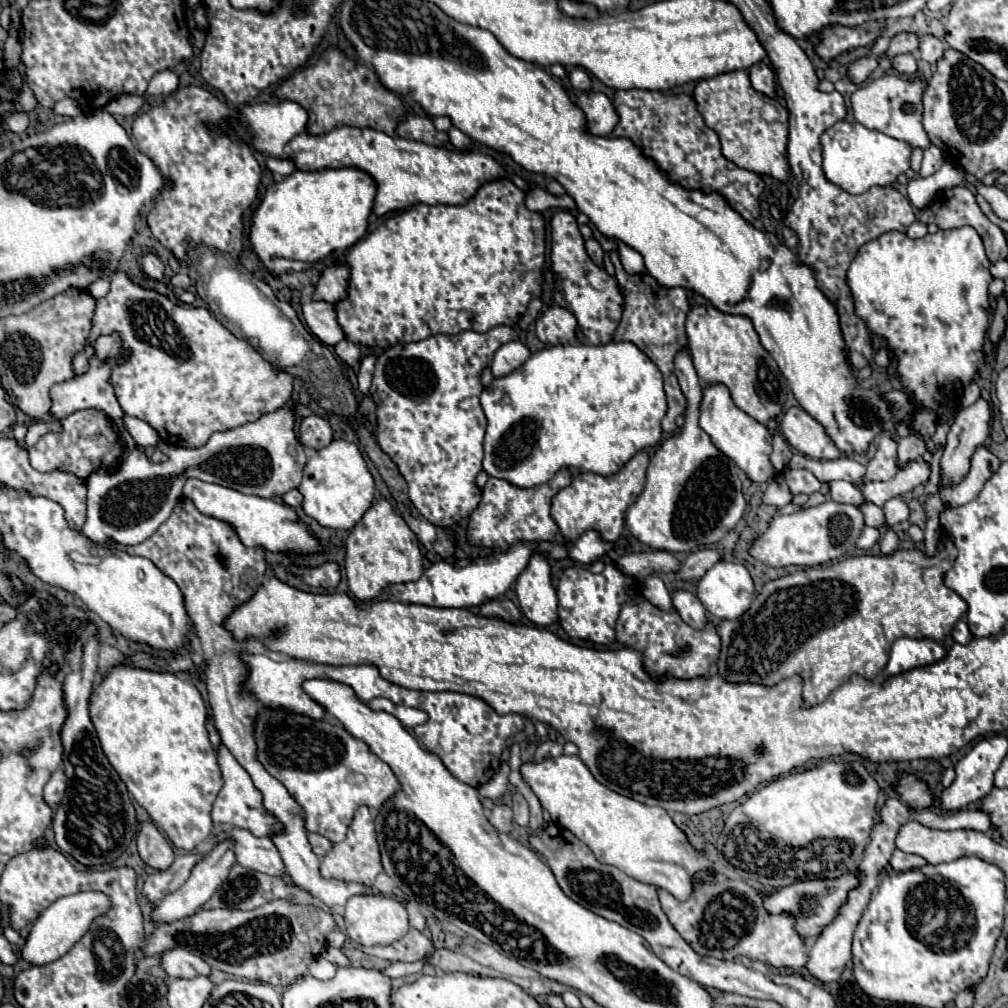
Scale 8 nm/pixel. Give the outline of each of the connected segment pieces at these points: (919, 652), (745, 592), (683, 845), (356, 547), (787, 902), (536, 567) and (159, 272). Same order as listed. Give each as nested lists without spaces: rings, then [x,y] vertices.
[[[900,638],[894,642],[890,660],[884,668],[884,678],[898,676],[902,672],[934,664],[946,656],[946,650],[928,638],[914,640],[914,638]]]
[[[722,560],[700,578],[696,596],[716,618],[736,620],[752,604],[754,582],[742,564]]]
[[[562,754],[540,762],[530,760],[520,766],[520,774],[556,824],[582,840],[600,862],[612,864],[640,882],[664,888],[678,900],[686,900],[692,892],[692,876],[698,870],[712,868],[712,862],[686,842],[684,832],[664,808],[646,806],[612,792],[590,774],[578,756]]]
[[[376,498],[346,540],[346,576],[356,600],[378,598],[388,584],[414,582],[422,576],[422,554],[414,532],[386,498]]]
[[[846,874],[838,880],[810,880],[810,882],[796,882],[792,886],[786,886],[778,892],[768,892],[764,894],[764,908],[770,914],[780,914],[780,912],[792,912],[798,918],[796,930],[800,936],[808,938],[808,936],[818,936],[820,930],[832,922],[832,918],[836,916],[838,908],[844,904],[846,900],[846,892],[856,886],[858,880],[854,878],[854,874]]]
[[[534,554],[526,572],[516,580],[516,594],[524,616],[536,626],[550,626],[558,620],[558,596],[550,580],[546,556]]]
[[[146,252],[146,254],[140,254],[138,256],[138,264],[142,268],[142,272],[156,280],[156,282],[164,282],[164,264],[160,262],[160,258],[154,254],[154,252]]]

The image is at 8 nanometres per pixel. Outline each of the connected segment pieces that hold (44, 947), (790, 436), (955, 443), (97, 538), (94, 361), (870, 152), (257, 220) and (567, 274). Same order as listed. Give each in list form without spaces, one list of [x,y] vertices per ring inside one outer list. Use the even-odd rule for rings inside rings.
[[[78,892],[78,894],[58,898],[32,924],[28,938],[24,940],[22,950],[20,950],[22,960],[26,960],[32,966],[42,966],[42,964],[50,964],[50,962],[58,960],[86,934],[90,922],[96,916],[104,914],[108,908],[110,908],[110,900],[102,892]]]
[[[800,406],[784,412],[780,418],[780,430],[786,442],[804,456],[818,460],[838,460],[842,456],[842,452],[834,448],[830,436],[826,436],[826,428],[822,428],[822,424],[818,424],[818,420]]]
[[[984,398],[958,412],[940,460],[944,482],[958,482],[966,476],[972,452],[990,436],[990,418],[992,408]]]
[[[288,400],[284,408],[252,424],[212,434],[202,448],[168,446],[168,460],[160,464],[152,464],[148,456],[134,446],[116,472],[92,474],[88,478],[88,520],[82,534],[96,544],[104,544],[108,538],[124,546],[144,542],[170,516],[176,500],[182,496],[186,478],[200,478],[260,498],[282,498],[286,492],[300,486],[302,470],[308,460],[294,426],[296,404]]]
[[[112,332],[108,336],[98,336],[98,340],[94,342],[94,356],[90,356],[90,368],[88,372],[84,372],[82,376],[76,376],[72,380],[66,380],[62,384],[56,384],[50,390],[52,396],[52,414],[56,418],[64,418],[76,410],[84,410],[84,408],[96,408],[108,414],[108,418],[112,420],[120,420],[124,416],[118,398],[114,396],[114,386],[110,384],[110,372],[118,366],[126,362],[128,352],[124,350],[122,338],[118,336],[118,332]]]
[[[842,120],[834,124],[822,134],[820,142],[824,156],[822,168],[826,178],[852,194],[862,194],[872,186],[890,186],[900,174],[910,168],[912,148],[906,142],[900,142],[876,130],[868,130],[858,122]]]
[[[338,168],[338,170],[318,170],[318,172],[302,172],[296,170],[294,174],[286,176],[282,182],[272,184],[258,208],[252,212],[252,224],[250,224],[250,246],[254,254],[260,258],[260,262],[272,272],[272,274],[284,274],[290,272],[288,262],[300,260],[300,262],[318,262],[324,260],[332,252],[344,254],[350,246],[354,246],[366,232],[368,216],[372,212],[372,202],[376,196],[374,180],[356,168]]]
[[[556,212],[552,218],[552,252],[550,252],[550,260],[552,260],[552,270],[554,270],[554,278],[556,278],[556,292],[554,292],[554,300],[558,306],[570,310],[576,320],[578,320],[578,338],[584,344],[608,344],[612,340],[614,328],[618,326],[618,320],[622,318],[622,288],[618,288],[618,280],[614,280],[614,276],[610,276],[606,272],[606,268],[596,266],[590,256],[584,250],[584,238],[578,230],[576,218],[570,212]]]

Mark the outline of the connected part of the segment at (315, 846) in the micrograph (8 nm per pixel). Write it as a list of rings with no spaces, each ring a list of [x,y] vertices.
[[[310,834],[310,836],[308,836],[308,840],[310,840],[312,850],[314,850],[314,854],[316,854],[318,858],[322,858],[322,856],[332,848],[332,842],[330,842],[330,840],[326,840],[326,838],[324,838],[324,836],[320,836],[320,834]]]

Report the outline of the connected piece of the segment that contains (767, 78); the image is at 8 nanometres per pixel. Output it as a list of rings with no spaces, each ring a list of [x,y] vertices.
[[[758,62],[748,70],[748,74],[750,74],[752,86],[758,92],[762,92],[770,98],[776,98],[776,82],[774,82],[774,72],[770,66],[766,66],[764,62]]]

